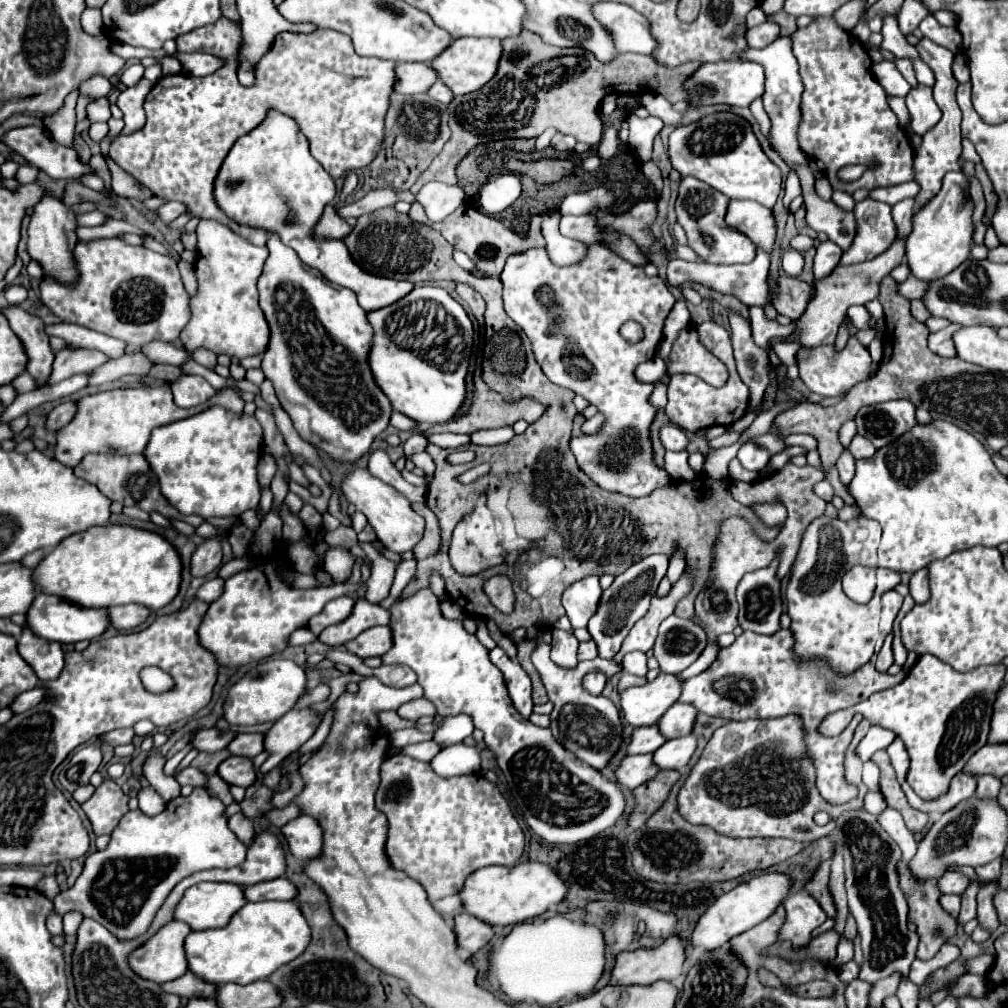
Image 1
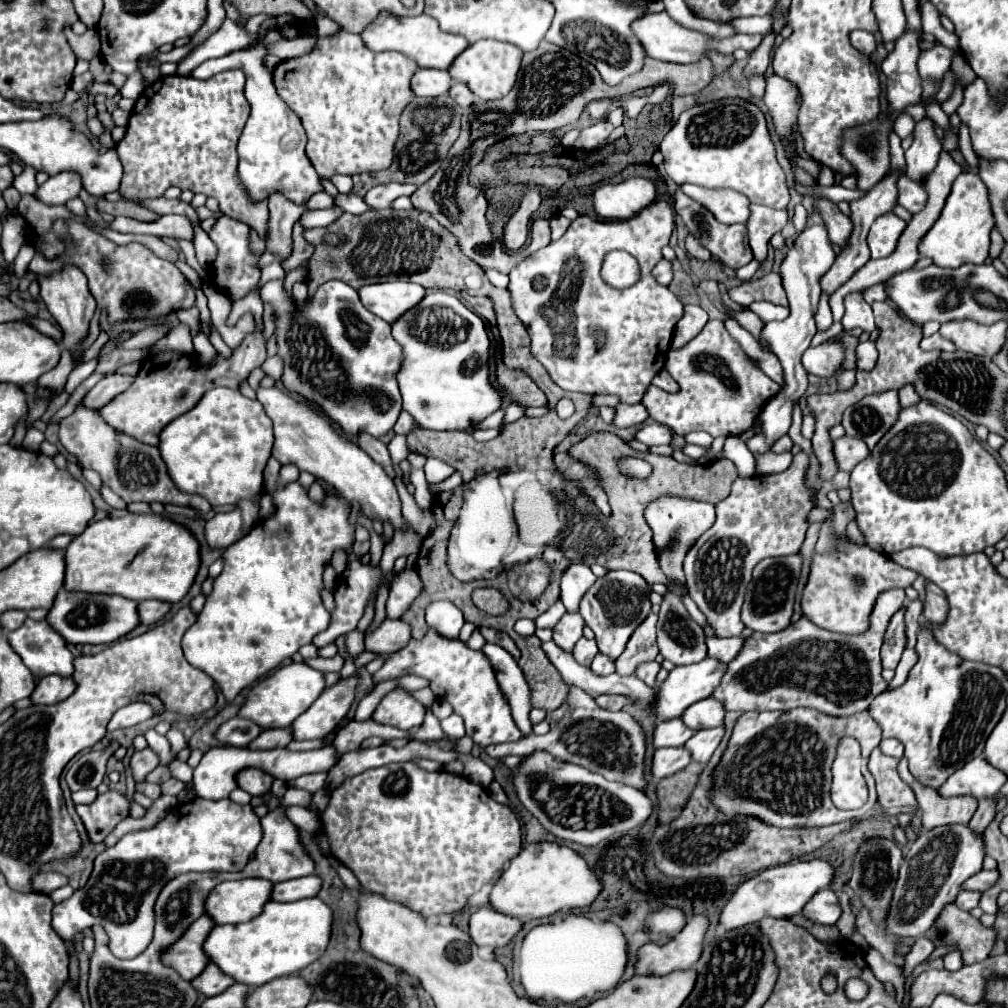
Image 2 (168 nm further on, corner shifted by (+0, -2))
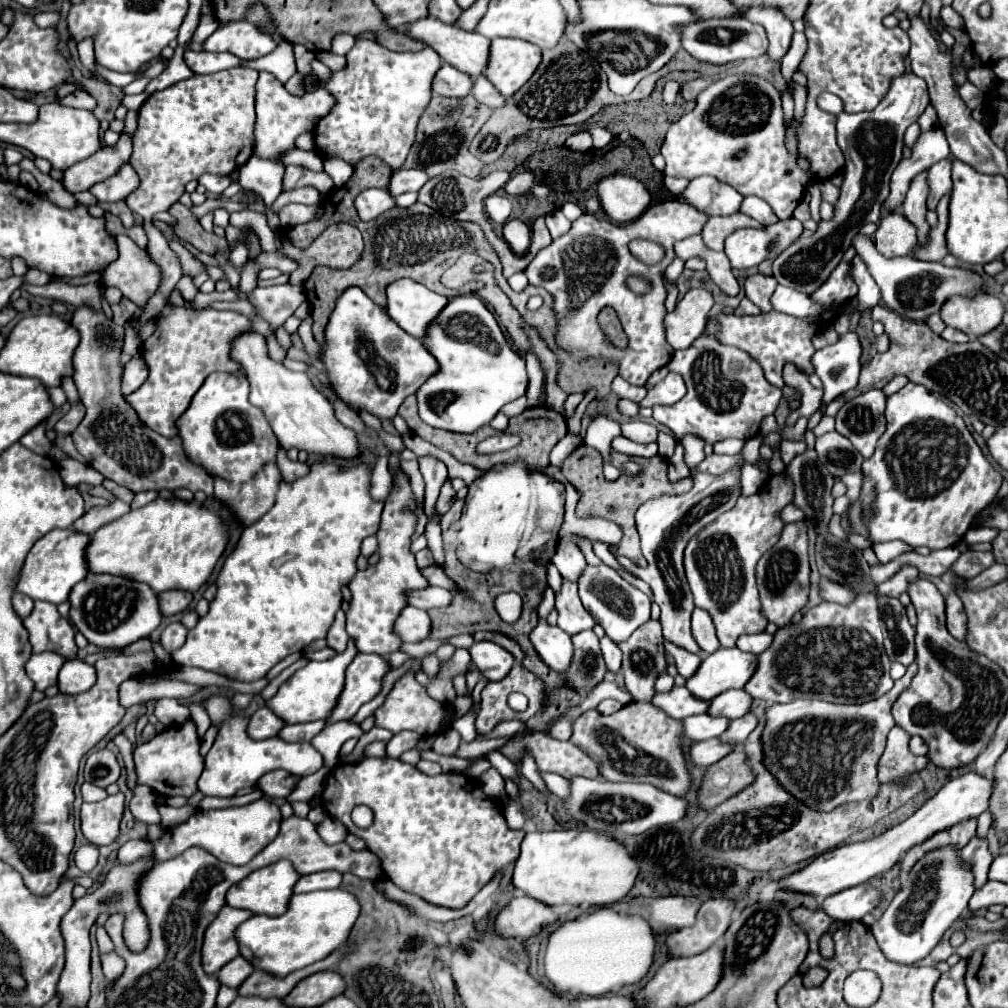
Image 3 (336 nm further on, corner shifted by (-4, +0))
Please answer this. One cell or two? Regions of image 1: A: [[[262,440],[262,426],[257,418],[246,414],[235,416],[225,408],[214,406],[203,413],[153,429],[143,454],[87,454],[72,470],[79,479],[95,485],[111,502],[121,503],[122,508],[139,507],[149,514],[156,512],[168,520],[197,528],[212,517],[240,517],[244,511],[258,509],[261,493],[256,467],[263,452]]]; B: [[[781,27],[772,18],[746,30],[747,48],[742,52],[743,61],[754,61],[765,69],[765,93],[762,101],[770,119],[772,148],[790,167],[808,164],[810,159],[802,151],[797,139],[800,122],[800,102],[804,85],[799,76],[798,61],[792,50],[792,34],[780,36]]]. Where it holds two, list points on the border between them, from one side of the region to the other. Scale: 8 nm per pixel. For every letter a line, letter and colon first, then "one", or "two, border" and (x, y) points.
A: two, border (141, 454), (153, 471), (162, 496), (181, 513), (197, 514), (204, 521)
B: two, border (779, 36), (762, 48), (747, 47)

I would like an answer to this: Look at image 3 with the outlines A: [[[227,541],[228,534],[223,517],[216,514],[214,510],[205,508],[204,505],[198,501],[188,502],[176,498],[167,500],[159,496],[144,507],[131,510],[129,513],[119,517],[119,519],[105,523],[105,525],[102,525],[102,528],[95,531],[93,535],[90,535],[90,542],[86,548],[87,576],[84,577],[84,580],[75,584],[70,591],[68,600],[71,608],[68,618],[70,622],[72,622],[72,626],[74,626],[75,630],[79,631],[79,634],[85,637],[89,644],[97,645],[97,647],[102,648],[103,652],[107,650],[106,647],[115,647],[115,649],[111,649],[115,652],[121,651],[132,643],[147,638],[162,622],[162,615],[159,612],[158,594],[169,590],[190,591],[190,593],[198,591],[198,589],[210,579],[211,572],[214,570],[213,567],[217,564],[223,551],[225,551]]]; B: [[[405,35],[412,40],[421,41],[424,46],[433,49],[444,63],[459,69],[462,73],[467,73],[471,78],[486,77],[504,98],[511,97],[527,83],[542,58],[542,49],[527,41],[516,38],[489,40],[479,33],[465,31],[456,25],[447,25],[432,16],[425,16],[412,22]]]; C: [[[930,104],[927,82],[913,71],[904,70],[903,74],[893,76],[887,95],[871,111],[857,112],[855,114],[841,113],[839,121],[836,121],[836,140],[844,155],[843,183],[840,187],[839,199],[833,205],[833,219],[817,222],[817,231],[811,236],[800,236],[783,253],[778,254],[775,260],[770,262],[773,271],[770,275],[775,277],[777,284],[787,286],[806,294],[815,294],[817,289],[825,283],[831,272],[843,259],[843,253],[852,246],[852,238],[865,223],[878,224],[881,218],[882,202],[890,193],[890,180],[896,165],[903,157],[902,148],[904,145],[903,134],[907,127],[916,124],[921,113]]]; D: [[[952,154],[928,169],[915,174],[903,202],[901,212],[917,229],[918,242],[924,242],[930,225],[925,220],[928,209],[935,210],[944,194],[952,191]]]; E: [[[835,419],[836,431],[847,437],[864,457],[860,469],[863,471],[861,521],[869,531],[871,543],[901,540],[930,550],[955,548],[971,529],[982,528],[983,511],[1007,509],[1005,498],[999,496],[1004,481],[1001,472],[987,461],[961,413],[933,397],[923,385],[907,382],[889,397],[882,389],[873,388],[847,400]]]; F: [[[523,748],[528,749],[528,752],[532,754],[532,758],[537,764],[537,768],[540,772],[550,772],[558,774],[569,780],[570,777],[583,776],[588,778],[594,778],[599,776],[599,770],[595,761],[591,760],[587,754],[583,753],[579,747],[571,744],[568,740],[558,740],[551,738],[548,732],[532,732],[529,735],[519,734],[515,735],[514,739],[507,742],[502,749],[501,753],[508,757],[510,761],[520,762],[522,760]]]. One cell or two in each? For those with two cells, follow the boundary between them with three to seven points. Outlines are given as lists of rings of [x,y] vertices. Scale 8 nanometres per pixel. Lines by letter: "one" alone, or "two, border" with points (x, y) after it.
A: two, border (88, 574), (92, 572), (123, 576), (127, 579), (143, 582), (158, 593)
B: two, border (491, 40), (487, 58), (482, 75)
C: one
D: two, border (928, 169), (929, 194), (925, 201), (927, 209)
E: two, border (888, 397), (884, 410), (886, 425), (876, 440), (874, 450), (864, 460)
F: one

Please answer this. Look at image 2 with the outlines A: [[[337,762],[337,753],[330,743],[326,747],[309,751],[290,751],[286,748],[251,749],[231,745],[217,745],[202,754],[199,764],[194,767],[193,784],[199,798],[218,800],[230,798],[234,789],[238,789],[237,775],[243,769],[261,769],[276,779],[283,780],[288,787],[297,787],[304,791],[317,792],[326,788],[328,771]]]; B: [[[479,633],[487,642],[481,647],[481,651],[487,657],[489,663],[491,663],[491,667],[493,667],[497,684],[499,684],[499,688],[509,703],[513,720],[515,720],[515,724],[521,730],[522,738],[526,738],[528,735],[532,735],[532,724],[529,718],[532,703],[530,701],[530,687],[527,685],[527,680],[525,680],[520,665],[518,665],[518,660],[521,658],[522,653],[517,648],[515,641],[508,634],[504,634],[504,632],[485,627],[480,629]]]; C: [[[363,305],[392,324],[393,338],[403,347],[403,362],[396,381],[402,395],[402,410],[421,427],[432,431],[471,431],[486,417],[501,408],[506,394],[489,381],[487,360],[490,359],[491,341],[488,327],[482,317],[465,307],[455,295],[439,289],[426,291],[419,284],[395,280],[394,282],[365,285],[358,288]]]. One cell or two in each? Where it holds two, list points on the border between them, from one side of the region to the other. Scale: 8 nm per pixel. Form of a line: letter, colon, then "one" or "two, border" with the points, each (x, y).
A: two, border (327, 772), (319, 771), (302, 774), (293, 778), (288, 784)
B: two, border (487, 643), (500, 644), (517, 660)
C: two, border (424, 294), (415, 306), (391, 323)

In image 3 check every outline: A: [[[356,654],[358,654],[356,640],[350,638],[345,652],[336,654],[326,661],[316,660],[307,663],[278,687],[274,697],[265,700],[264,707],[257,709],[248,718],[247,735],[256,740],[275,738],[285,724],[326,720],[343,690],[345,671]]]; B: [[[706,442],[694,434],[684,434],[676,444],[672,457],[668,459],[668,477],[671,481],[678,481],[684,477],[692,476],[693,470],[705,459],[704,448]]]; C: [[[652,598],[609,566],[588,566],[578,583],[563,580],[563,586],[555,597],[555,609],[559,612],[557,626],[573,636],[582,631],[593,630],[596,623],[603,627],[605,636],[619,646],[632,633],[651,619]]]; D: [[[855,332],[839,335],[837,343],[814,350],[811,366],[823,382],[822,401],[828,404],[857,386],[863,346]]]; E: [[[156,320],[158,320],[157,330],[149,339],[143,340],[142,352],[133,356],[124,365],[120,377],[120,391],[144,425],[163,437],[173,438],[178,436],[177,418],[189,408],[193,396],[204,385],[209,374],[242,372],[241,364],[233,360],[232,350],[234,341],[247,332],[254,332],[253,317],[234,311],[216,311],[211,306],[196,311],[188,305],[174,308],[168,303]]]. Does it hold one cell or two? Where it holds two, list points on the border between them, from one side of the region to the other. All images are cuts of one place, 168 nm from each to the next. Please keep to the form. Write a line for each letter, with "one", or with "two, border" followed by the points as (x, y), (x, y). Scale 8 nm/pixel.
A: two, border (264, 707), (266, 706), (274, 712), (285, 723)
B: two, border (679, 441), (684, 449), (684, 462), (690, 470)
C: two, border (577, 583), (578, 597), (584, 608), (596, 622)
D: one
E: two, border (139, 354), (146, 364), (147, 376), (135, 390), (125, 396)

